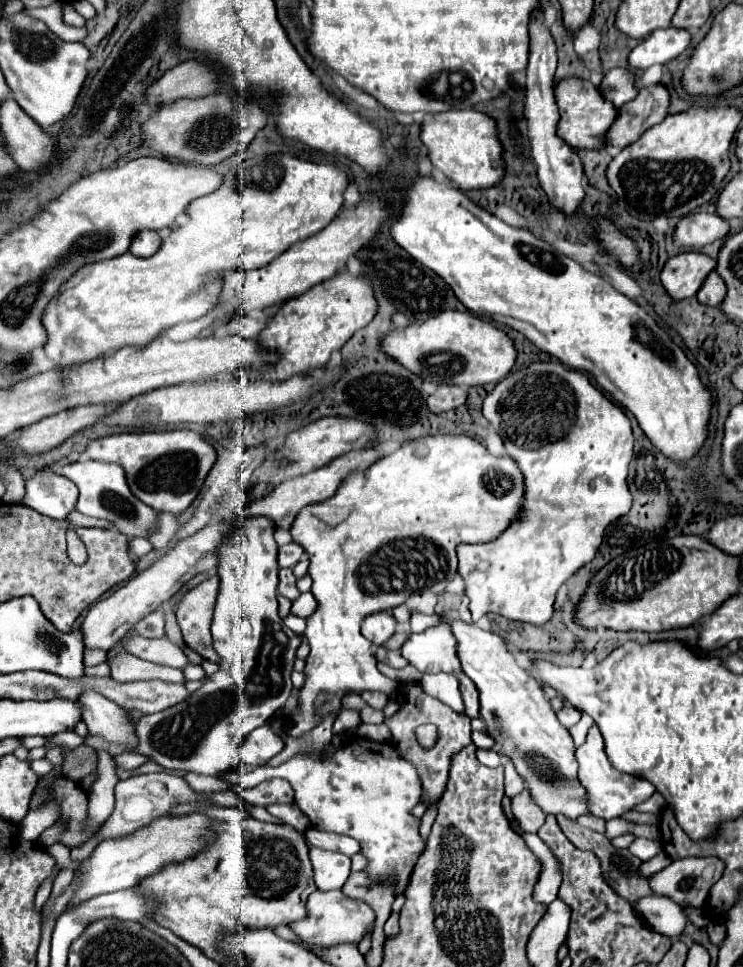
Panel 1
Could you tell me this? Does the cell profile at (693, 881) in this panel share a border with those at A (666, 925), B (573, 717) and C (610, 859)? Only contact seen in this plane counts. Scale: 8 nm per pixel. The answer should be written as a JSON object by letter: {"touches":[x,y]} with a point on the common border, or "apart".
{"A":{"touches":[669,898]},"B":"apart","C":{"touches":[649,886]}}

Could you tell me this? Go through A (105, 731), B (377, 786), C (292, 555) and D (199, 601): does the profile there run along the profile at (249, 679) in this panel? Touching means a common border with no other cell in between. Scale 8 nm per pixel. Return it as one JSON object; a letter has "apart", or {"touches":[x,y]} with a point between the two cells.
{"A":{"touches":[136,736]},"B":{"touches":[226,772]},"C":{"touches":[277,558]},"D":{"touches":[212,618]}}

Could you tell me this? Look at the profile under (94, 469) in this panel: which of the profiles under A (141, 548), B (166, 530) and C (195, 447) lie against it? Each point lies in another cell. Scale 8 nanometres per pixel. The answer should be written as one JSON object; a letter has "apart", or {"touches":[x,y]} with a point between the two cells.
{"A":{"touches":[139,536]},"B":{"touches":[155,526]},"C":{"touches":[126,481]}}

